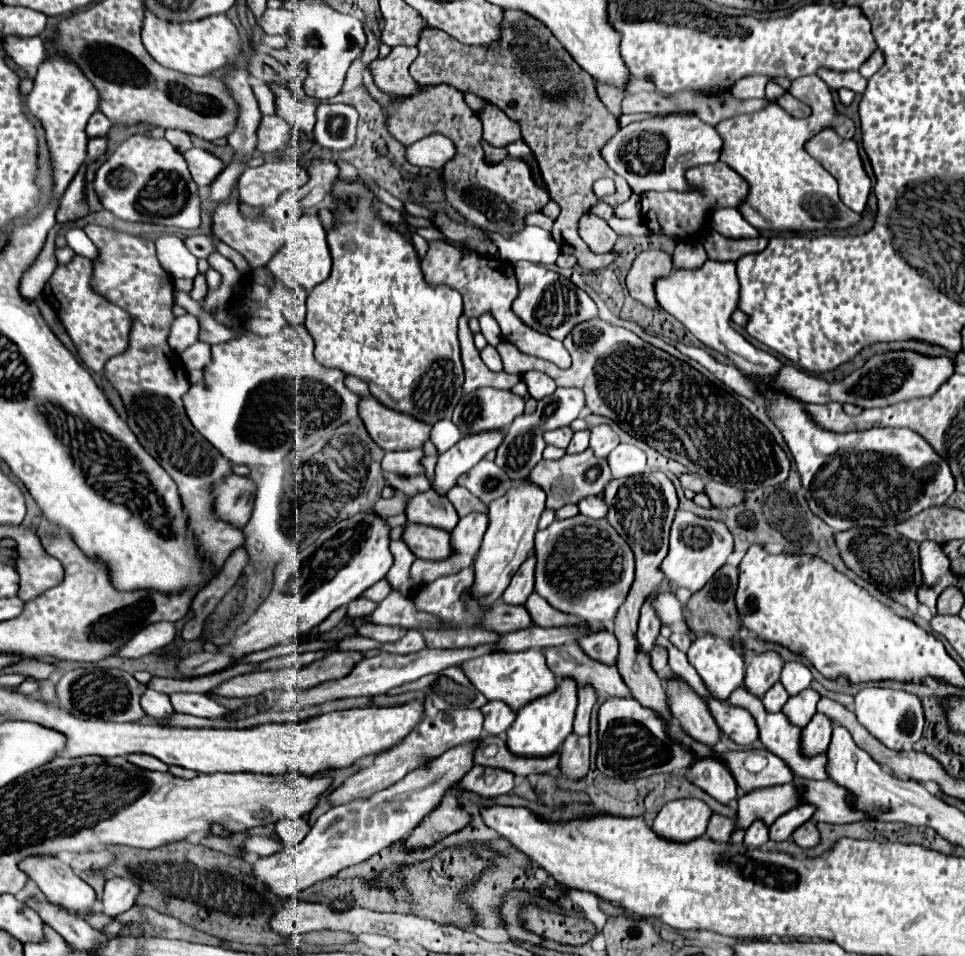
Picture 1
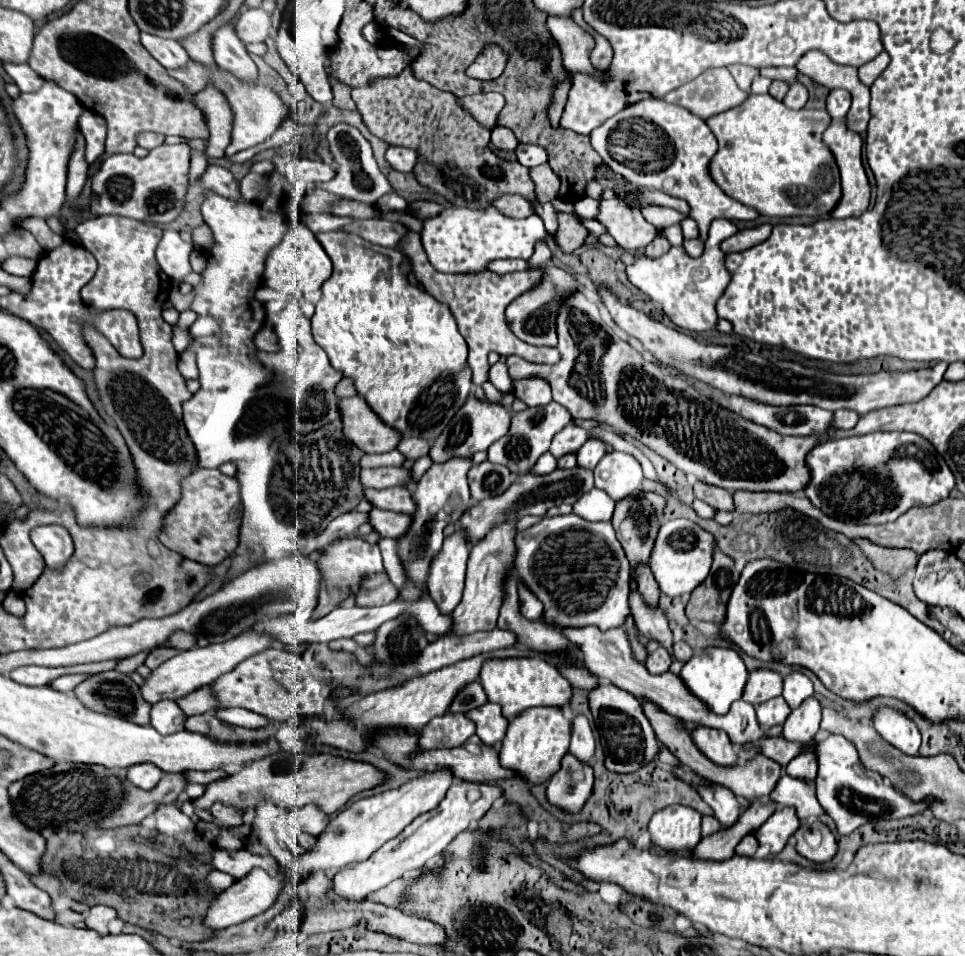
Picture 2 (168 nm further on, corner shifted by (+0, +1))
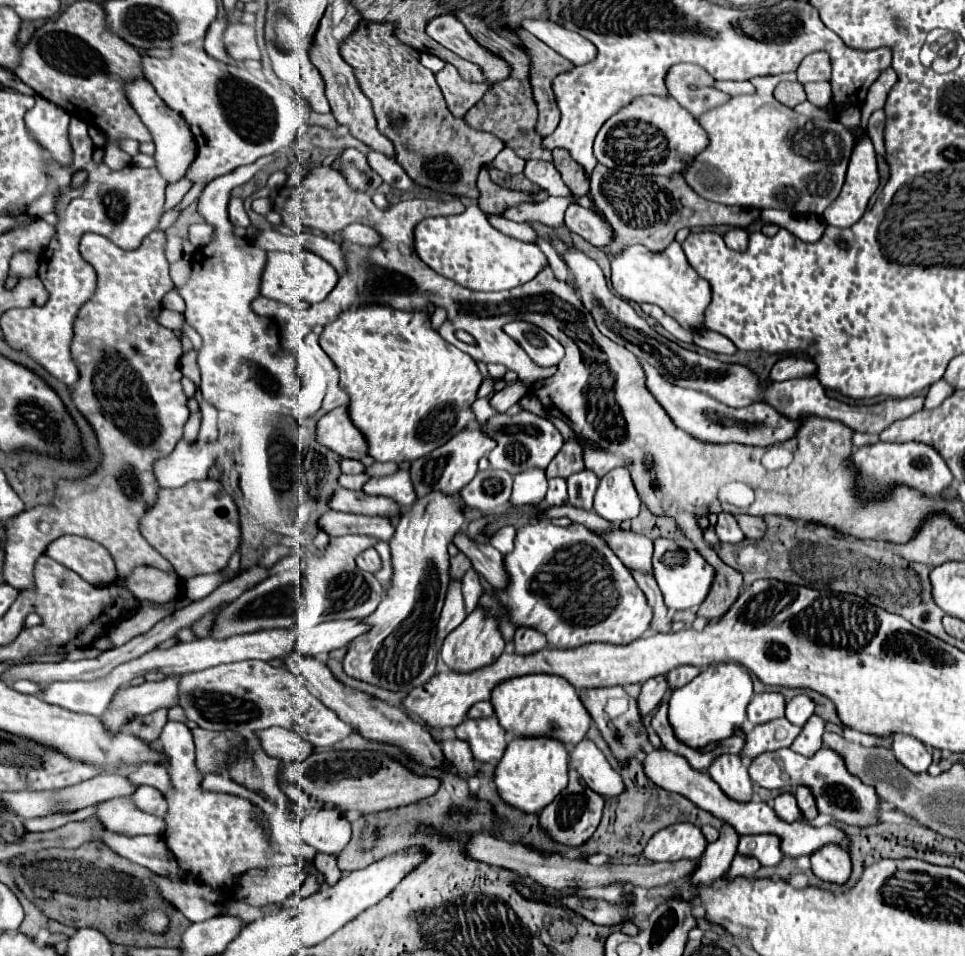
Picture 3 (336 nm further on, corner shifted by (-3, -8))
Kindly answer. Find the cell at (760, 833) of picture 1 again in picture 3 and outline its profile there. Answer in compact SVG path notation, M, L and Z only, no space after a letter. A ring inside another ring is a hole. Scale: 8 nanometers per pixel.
M735 855L729 871L727 871L727 879L735 879L735 877L753 877L755 871L759 869L759 861L755 861L755 857L743 857L743 855Z

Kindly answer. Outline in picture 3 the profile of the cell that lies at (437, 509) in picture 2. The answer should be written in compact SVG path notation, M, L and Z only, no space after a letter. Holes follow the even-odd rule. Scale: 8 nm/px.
M429 493L407 509L389 541L393 577L387 595L377 611L363 619L371 629L347 645L343 671L359 681L377 685L387 691L411 691L435 675L437 643L435 631L439 613L449 587L449 553L447 545L455 531L465 523L457 497Z

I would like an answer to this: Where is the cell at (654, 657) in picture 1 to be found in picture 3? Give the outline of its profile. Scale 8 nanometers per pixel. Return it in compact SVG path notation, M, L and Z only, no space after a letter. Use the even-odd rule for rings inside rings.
M653 677L651 681L647 681L643 687L641 687L641 693L637 697L639 701L639 713L641 717L649 715L661 701L663 693L667 691L667 683L665 683L665 677Z

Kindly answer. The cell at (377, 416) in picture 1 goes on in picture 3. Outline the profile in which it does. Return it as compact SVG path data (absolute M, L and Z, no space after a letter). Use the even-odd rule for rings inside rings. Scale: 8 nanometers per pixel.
M335 407L317 421L317 443L345 459L363 459L367 443L349 419L347 407Z

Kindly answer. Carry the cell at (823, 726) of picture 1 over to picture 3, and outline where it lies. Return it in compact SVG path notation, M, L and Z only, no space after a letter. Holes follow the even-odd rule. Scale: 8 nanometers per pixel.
M799 787L799 789L797 789L797 793L795 793L795 799L797 799L797 805L799 805L799 809L801 809L803 819L811 821L811 819L815 819L815 817L817 817L815 799L811 797L811 791L809 791L809 789Z

